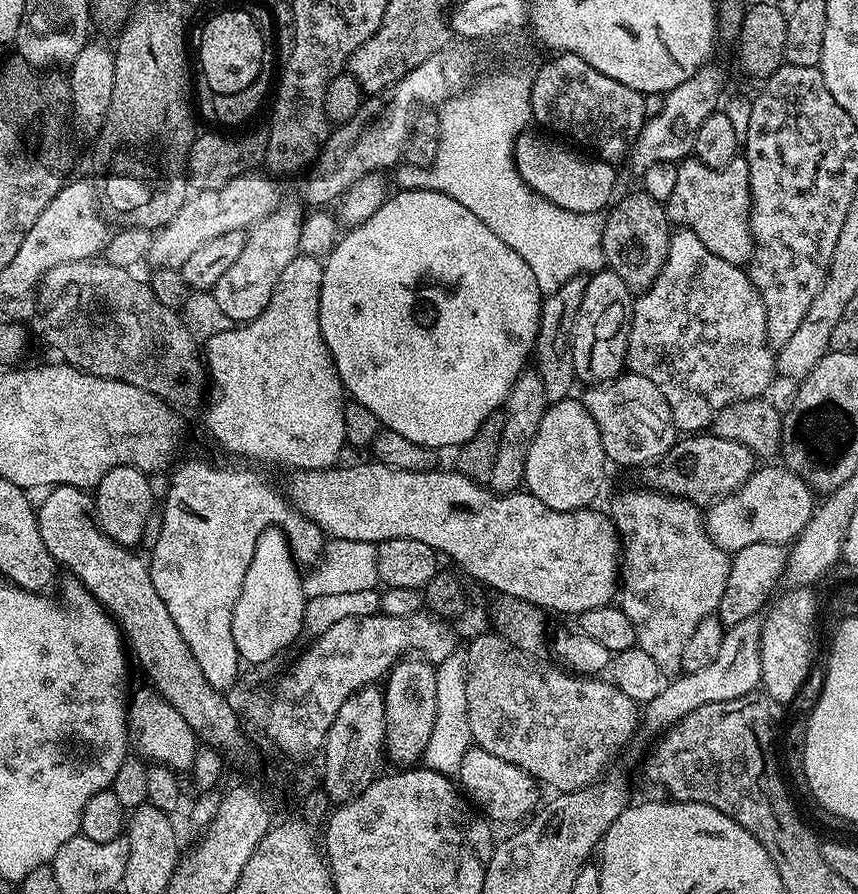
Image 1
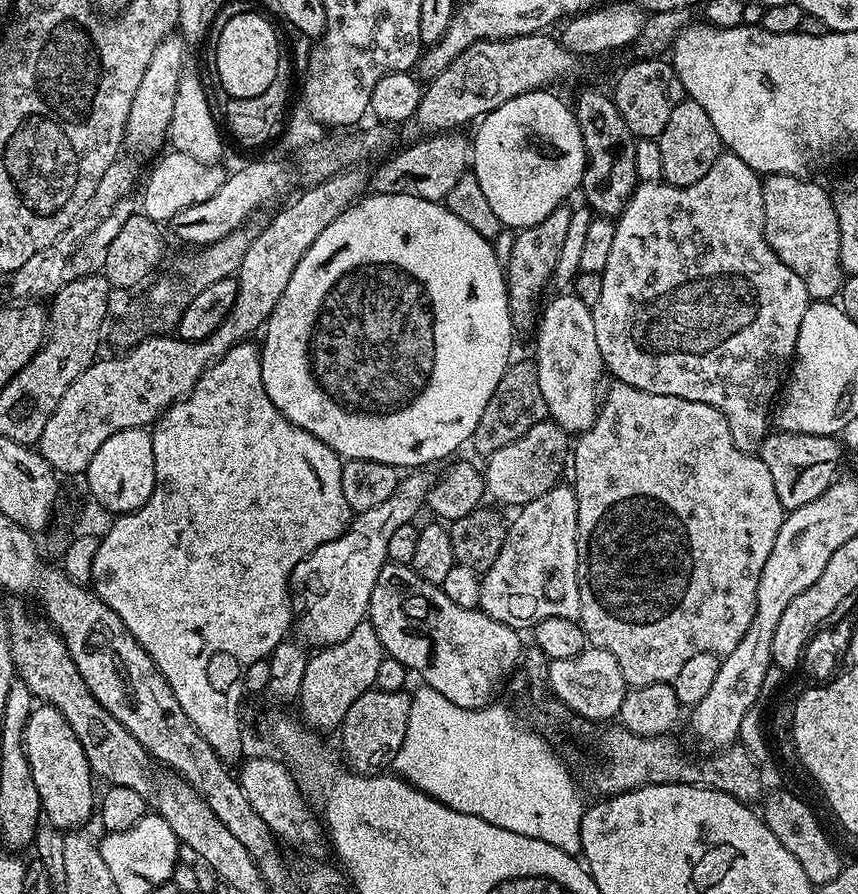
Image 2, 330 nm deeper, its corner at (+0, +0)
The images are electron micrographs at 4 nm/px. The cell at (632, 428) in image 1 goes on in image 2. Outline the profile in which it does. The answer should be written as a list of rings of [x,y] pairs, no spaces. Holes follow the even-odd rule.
[[[556,294],[556,297],[548,305],[546,304],[539,313],[538,327],[535,329],[537,332],[534,363],[538,370],[538,387],[542,390],[542,398],[546,398],[548,414],[553,424],[569,434],[588,432],[590,426],[594,426],[596,413],[600,411],[602,403],[600,379],[606,376],[604,359],[598,350],[598,338],[594,334],[592,309],[588,308],[586,302],[579,300],[575,294]]]

